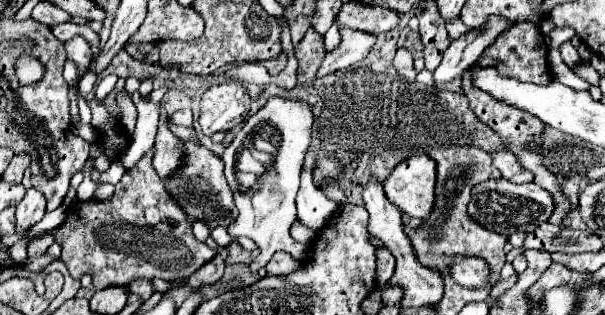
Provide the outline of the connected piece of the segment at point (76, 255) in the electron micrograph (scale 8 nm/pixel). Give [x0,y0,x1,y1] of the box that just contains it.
[32,148,216,290]

